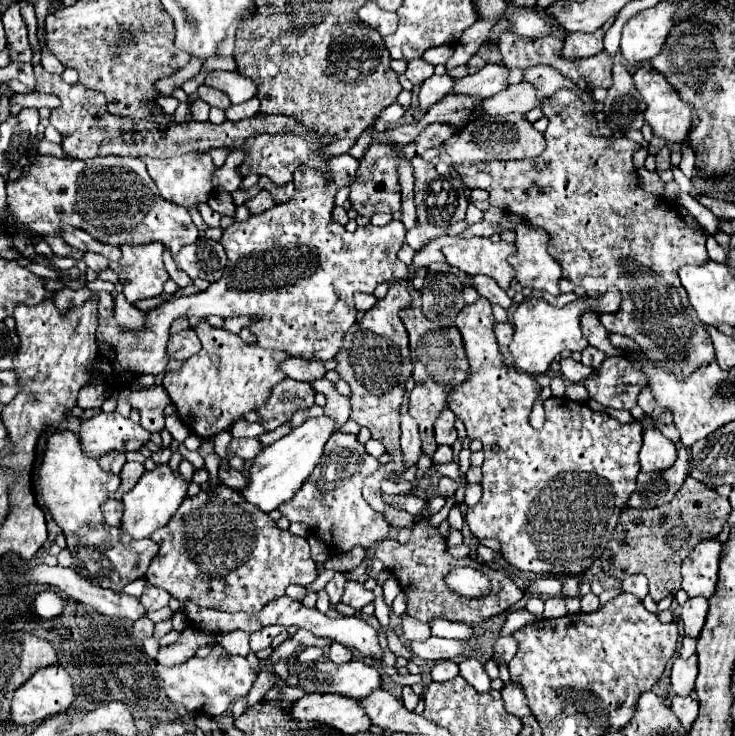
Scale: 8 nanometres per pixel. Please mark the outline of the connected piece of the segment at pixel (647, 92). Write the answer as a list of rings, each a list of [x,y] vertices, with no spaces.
[[[637,68],[637,72],[633,74],[633,80],[635,80],[635,88],[639,90],[643,102],[647,104],[645,120],[653,128],[653,134],[661,136],[661,138],[665,138],[667,142],[673,142],[673,144],[683,142],[689,136],[691,126],[693,126],[693,116],[695,116],[693,104],[683,102],[679,92],[655,68]]]

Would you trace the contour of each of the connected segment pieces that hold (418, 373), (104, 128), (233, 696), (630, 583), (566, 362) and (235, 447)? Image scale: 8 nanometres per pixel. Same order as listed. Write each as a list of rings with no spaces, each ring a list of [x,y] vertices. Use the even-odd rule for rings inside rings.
[[[406,282],[406,288],[413,297],[413,308],[401,312],[401,320],[409,332],[409,344],[411,344],[411,358],[413,358],[413,380],[415,388],[409,396],[409,414],[419,424],[419,434],[423,442],[423,452],[433,456],[437,442],[433,438],[433,424],[441,410],[447,406],[447,396],[465,382],[465,378],[471,374],[465,344],[461,338],[461,332],[451,326],[447,328],[429,328],[427,318],[423,316],[421,293],[411,287],[411,282]]]
[[[41,64],[35,66],[35,80],[39,86],[39,92],[55,94],[61,100],[61,106],[51,110],[51,124],[59,130],[63,136],[63,150],[71,158],[87,160],[95,156],[129,156],[129,158],[169,158],[169,156],[179,156],[191,150],[211,150],[219,146],[229,146],[229,148],[241,148],[245,142],[253,136],[259,134],[291,134],[297,136],[305,142],[315,142],[315,144],[333,144],[337,142],[335,134],[321,134],[299,120],[285,118],[285,116],[263,116],[263,118],[245,118],[239,122],[225,120],[223,124],[213,124],[209,120],[201,122],[195,118],[175,122],[175,116],[171,116],[171,128],[167,128],[163,134],[157,128],[157,122],[149,120],[133,120],[133,118],[123,118],[115,116],[107,110],[107,100],[101,92],[89,90],[83,84],[65,84],[61,76],[47,72]]]
[[[221,644],[213,646],[213,652],[207,658],[189,658],[183,664],[177,666],[161,666],[157,664],[157,674],[163,680],[165,692],[171,700],[183,704],[189,712],[201,712],[209,716],[223,714],[231,702],[235,702],[241,696],[247,696],[253,680],[257,678],[257,672],[249,668],[247,658],[243,656],[231,656],[229,662],[223,662],[223,656],[231,656]]]
[[[641,574],[629,576],[627,580],[623,580],[621,588],[623,588],[623,592],[631,592],[633,596],[637,596],[639,600],[643,600],[647,596],[647,580]]]
[[[563,358],[559,362],[561,366],[561,376],[567,380],[567,382],[581,382],[585,376],[589,376],[593,370],[583,366],[581,362],[575,362],[573,358]]]
[[[233,438],[229,450],[233,450],[243,460],[255,460],[257,452],[263,450],[263,444],[259,442],[259,438],[241,438],[241,440]]]

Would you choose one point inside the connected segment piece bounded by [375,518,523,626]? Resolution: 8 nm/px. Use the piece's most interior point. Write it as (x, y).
(419, 565)

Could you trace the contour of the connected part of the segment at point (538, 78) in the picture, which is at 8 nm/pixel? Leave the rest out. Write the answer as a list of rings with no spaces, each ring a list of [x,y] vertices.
[[[537,64],[537,66],[529,68],[525,72],[523,80],[529,80],[531,84],[535,84],[535,88],[541,92],[541,96],[553,96],[561,88],[571,88],[575,93],[582,93],[577,88],[577,84],[573,84],[571,78],[563,76],[557,68],[547,66],[547,64]]]

